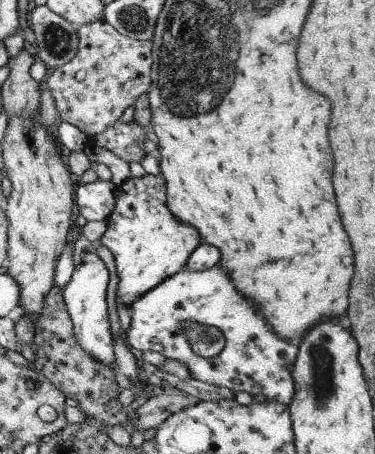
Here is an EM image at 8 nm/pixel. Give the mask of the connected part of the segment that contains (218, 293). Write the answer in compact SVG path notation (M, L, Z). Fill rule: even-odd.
M211 266L203 271L195 271L184 267L174 276L167 277L138 297L129 307L131 315L130 328L125 331L124 339L138 356L146 351L157 351L167 360L177 360L187 368L194 368L191 377L203 383L213 384L231 391L247 391L252 397L265 395L269 401L275 400L288 406L295 395L294 379L291 366L298 354L297 345L293 341L281 339L273 333L273 329L265 323L259 309L245 299L233 285L231 277L221 267ZM205 343L213 349L212 358L199 358L199 345Z

